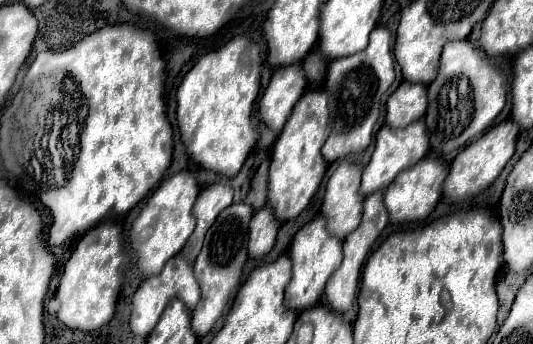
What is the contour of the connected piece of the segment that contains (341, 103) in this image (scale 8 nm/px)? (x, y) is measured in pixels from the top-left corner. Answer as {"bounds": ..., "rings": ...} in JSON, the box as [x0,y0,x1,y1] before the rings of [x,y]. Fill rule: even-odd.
{"bounds":[322,26,394,162],"rings":[[[378,26],[370,34],[370,44],[366,50],[332,60],[328,66],[328,76],[324,90],[328,94],[328,108],[332,118],[332,132],[322,148],[326,162],[334,162],[348,154],[362,154],[372,142],[372,130],[380,114],[382,96],[392,86],[394,74],[394,56],[390,44],[390,32],[384,26]]]}

